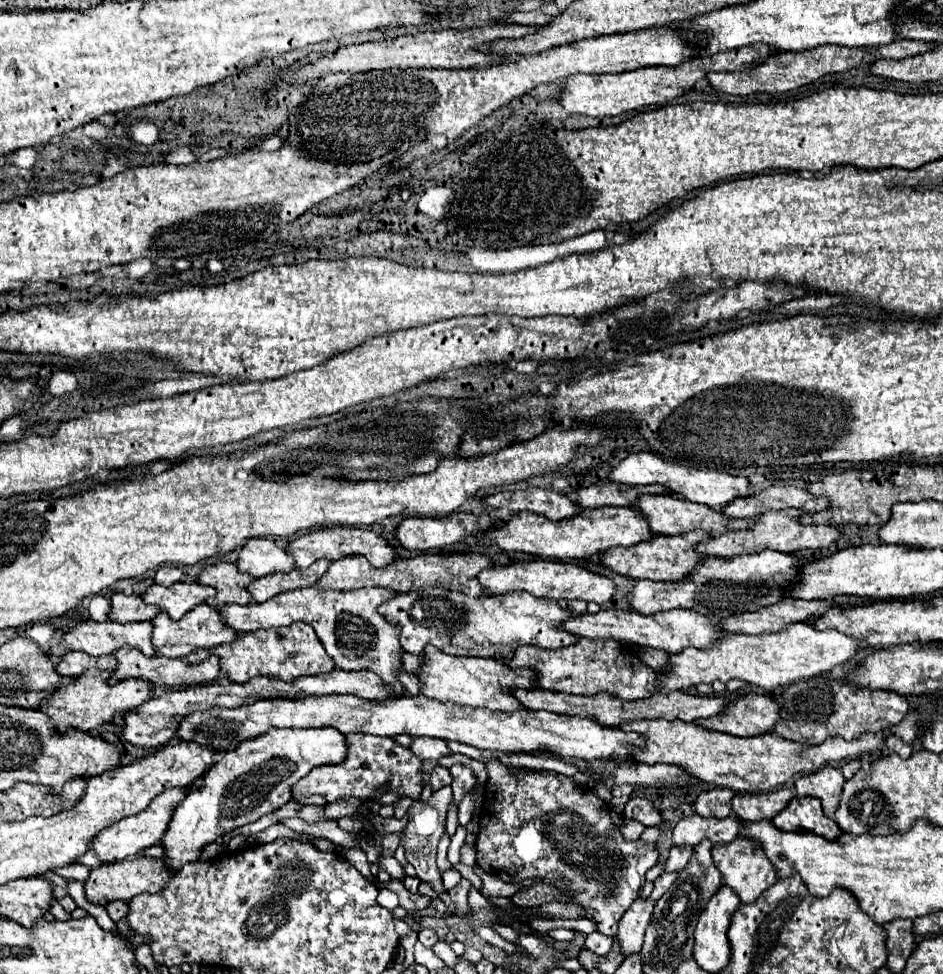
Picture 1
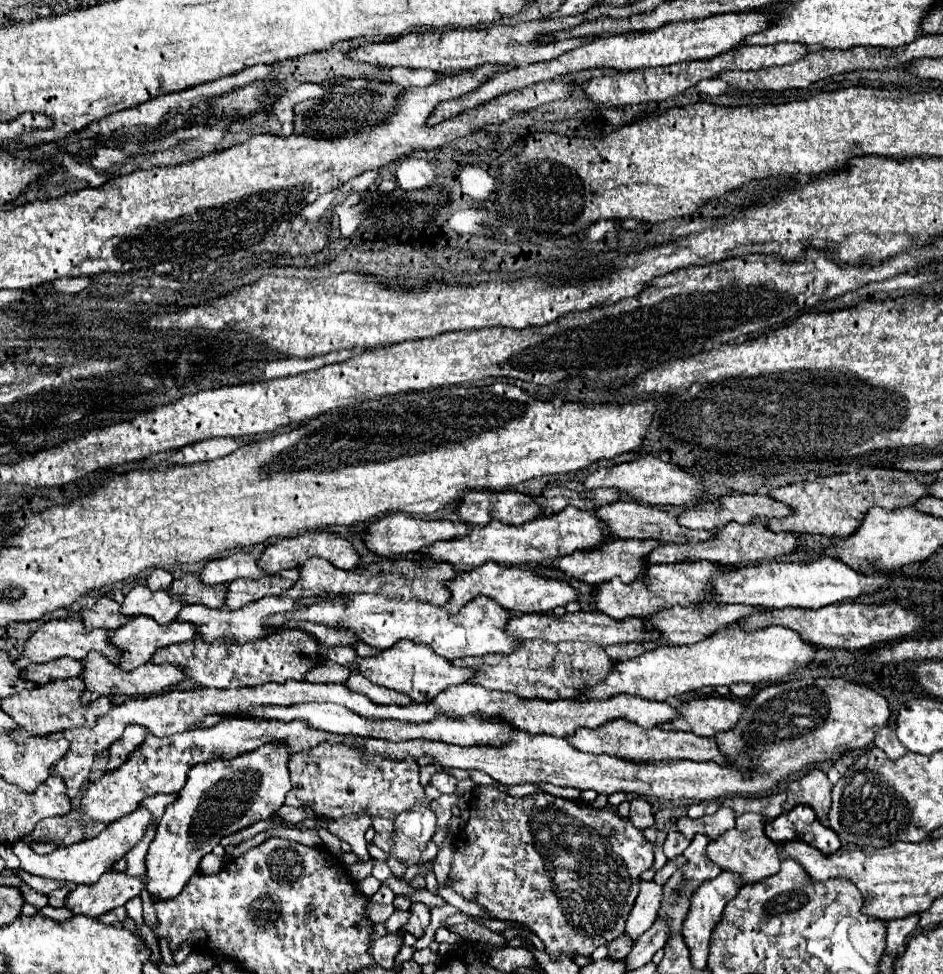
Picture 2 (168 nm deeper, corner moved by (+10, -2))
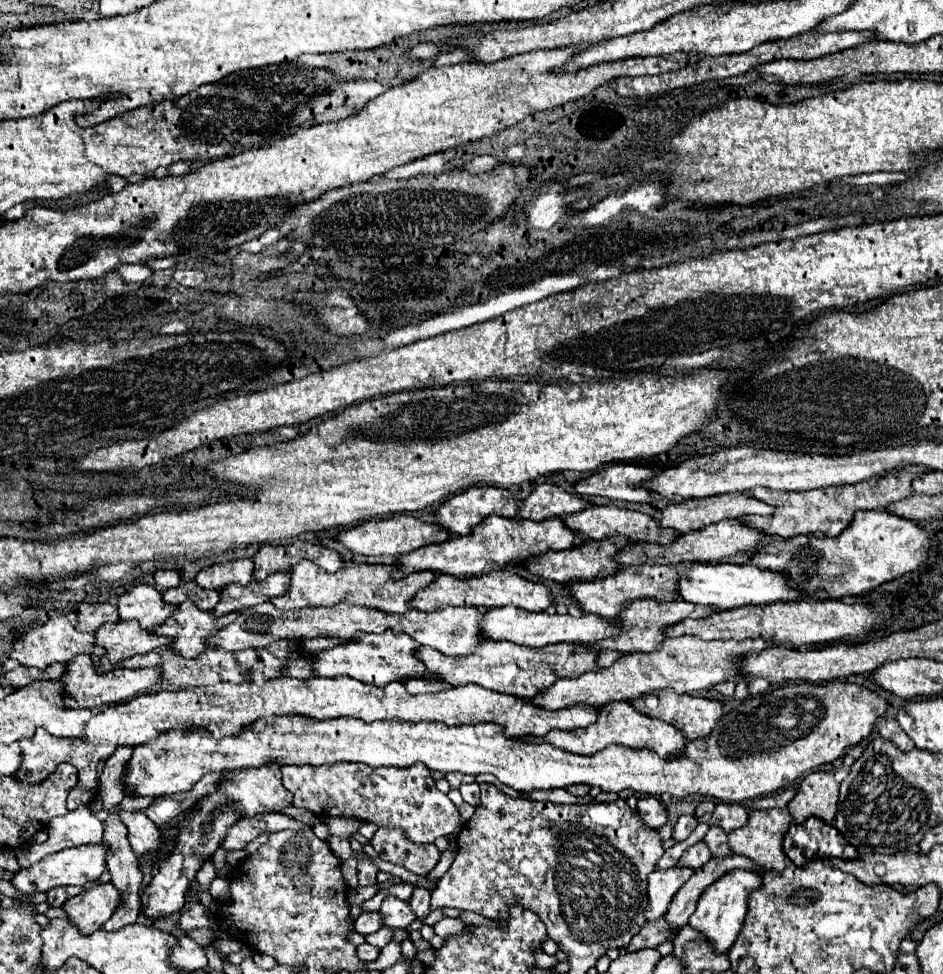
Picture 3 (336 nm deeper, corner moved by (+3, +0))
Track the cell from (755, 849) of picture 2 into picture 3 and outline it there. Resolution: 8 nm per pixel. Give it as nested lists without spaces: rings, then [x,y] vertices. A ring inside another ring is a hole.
[[[771,809],[771,811],[751,811],[749,821],[745,827],[739,827],[729,833],[729,847],[735,855],[743,855],[755,863],[755,867],[765,871],[783,871],[785,869],[785,853],[783,853],[783,835],[789,829],[793,819],[789,817],[787,809]]]

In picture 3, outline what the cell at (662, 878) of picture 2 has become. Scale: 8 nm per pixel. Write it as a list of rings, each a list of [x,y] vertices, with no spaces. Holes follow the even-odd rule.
[[[705,841],[695,843],[693,847],[689,847],[681,859],[679,859],[679,867],[689,867],[689,869],[699,869],[701,865],[705,865],[711,859],[711,853],[705,845]]]

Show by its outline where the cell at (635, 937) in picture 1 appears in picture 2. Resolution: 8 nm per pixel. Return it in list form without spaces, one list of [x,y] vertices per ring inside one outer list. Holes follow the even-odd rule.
[[[642,881],[640,883],[640,895],[630,911],[630,917],[626,921],[626,935],[632,939],[638,939],[644,931],[650,929],[654,919],[658,917],[658,907],[662,901],[662,885],[654,881]]]

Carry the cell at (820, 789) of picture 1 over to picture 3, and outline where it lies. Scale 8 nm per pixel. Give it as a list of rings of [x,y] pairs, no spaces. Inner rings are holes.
[[[815,771],[801,781],[797,795],[791,799],[787,809],[795,823],[805,821],[811,815],[823,819],[825,823],[833,823],[833,817],[837,813],[837,801],[839,783],[833,779],[831,773]]]

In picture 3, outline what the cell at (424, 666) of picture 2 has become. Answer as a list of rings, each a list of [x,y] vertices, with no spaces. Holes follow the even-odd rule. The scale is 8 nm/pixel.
[[[385,631],[381,635],[365,635],[359,641],[349,641],[347,645],[339,645],[327,651],[321,651],[315,657],[313,663],[313,671],[317,677],[353,677],[361,683],[369,683],[369,685],[377,685],[377,687],[385,687],[393,681],[403,681],[403,679],[437,679],[441,681],[441,677],[431,677],[427,675],[429,671],[425,669],[423,661],[417,661],[417,641],[413,641],[409,635],[405,633],[395,633],[395,631]]]

